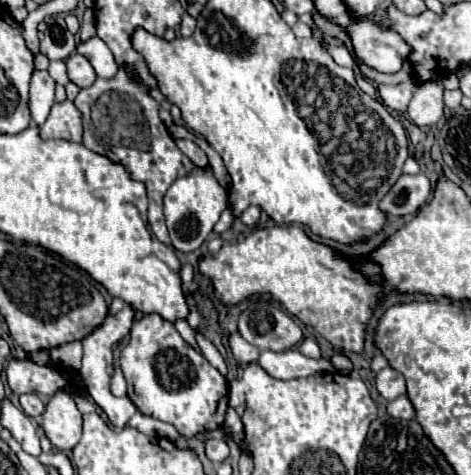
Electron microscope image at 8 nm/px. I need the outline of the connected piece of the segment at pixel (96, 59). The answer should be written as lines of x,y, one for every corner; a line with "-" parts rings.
93,37
85,43
79,43
77,51
89,59
89,63
93,65
97,75
103,79
111,79
119,71
119,65
117,65
113,53
109,51
109,47
103,41
99,41
99,37

